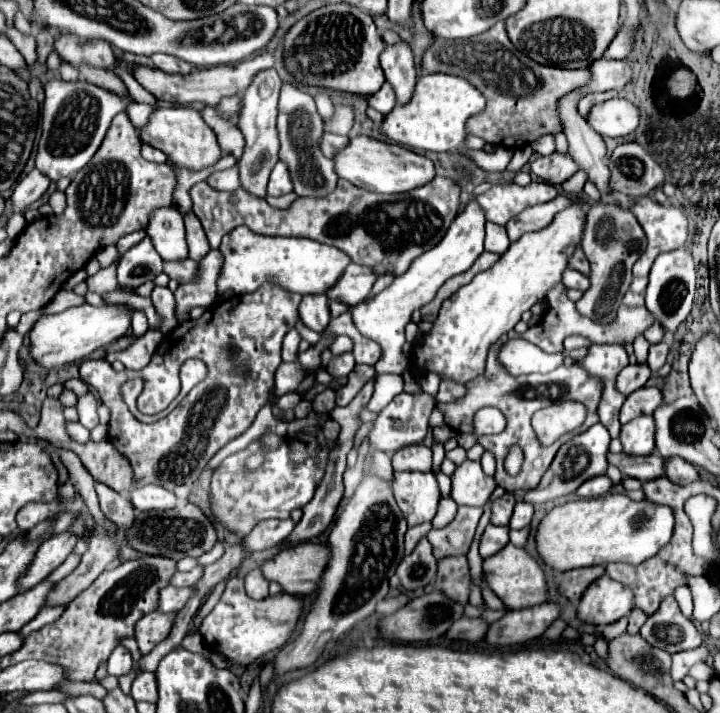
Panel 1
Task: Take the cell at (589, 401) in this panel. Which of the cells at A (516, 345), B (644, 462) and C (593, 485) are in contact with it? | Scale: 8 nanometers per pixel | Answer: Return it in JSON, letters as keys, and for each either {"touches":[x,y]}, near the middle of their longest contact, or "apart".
{"A":{"touches":[523,374]},"B":"apart","C":"apart"}

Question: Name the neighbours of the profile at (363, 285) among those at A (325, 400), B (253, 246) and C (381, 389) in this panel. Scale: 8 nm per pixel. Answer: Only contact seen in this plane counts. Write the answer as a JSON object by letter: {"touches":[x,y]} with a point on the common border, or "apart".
{"A":"apart","B":{"touches":[339,278]},"C":"apart"}

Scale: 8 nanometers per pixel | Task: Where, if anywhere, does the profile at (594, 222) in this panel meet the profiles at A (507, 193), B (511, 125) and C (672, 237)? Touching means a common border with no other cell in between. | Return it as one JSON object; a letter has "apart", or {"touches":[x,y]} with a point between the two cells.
{"A":"apart","B":"apart","C":{"touches":[644,234]}}

